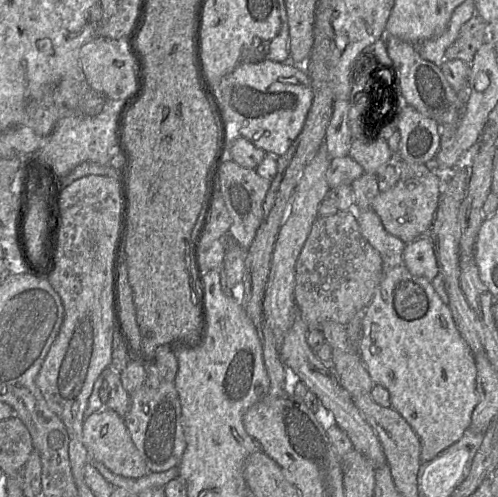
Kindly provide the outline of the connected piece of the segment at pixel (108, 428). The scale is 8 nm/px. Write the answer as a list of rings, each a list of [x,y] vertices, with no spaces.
[[[104,405],[84,421],[83,442],[89,457],[104,464],[114,474],[126,478],[141,478],[150,472],[131,439],[124,418],[113,410],[105,410]]]

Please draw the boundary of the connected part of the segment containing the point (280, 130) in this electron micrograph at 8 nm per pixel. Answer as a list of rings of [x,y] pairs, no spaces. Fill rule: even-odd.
[[[270,60],[243,64],[223,77],[219,86],[213,88],[226,118],[232,125],[232,134],[243,136],[257,148],[275,157],[284,155],[301,133],[314,98],[310,78],[304,71],[291,63]]]

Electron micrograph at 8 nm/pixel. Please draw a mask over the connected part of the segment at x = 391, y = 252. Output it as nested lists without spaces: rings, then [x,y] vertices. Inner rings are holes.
[[[372,209],[356,211],[356,219],[362,236],[382,259],[380,282],[361,315],[357,349],[373,384],[387,389],[391,406],[417,434],[421,442],[421,461],[427,463],[460,440],[471,424],[472,413],[478,403],[475,358],[458,331],[449,307],[441,301],[432,284],[407,270],[402,256],[405,243],[385,230]]]

